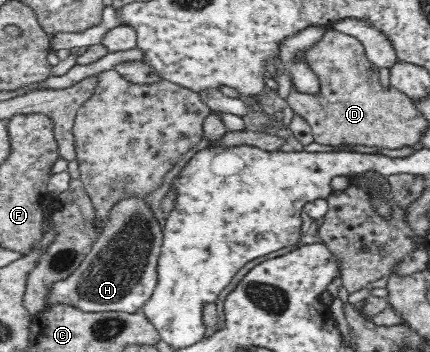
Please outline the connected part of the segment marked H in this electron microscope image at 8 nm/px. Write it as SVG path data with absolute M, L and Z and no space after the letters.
M121 197L108 210L101 229L101 236L75 272L51 284L44 300L45 308L41 311L63 304L87 313L134 313L149 300L158 284L157 267L163 233L147 197Z

